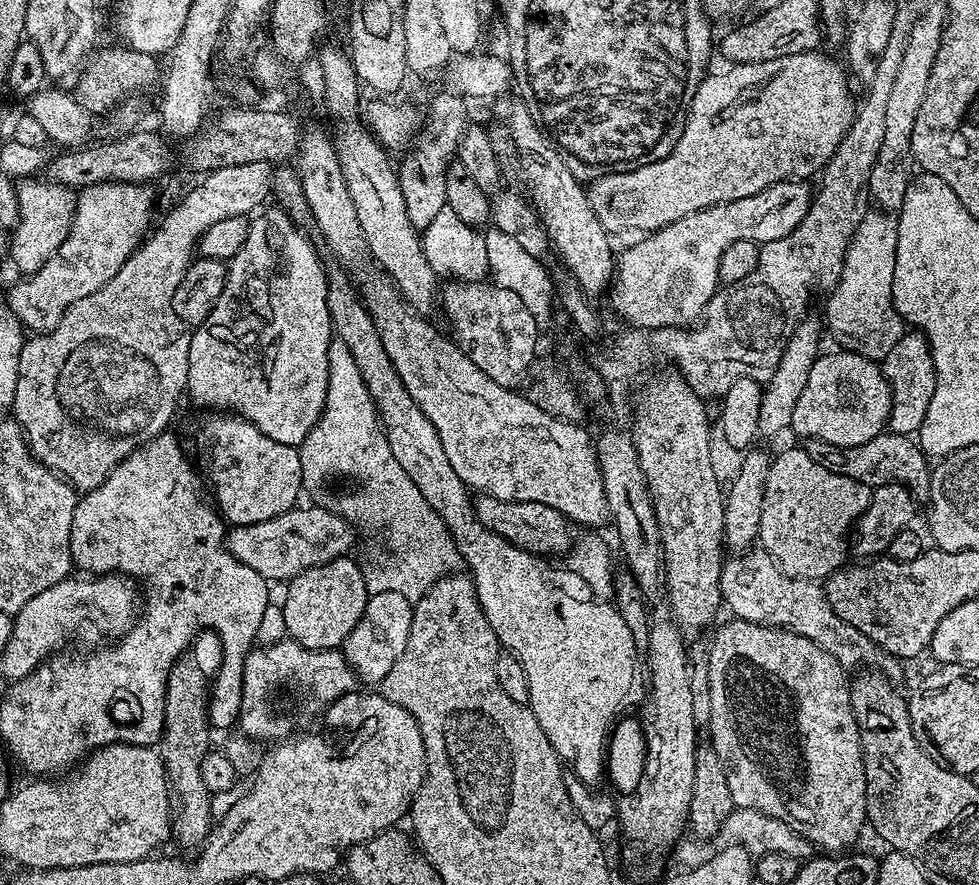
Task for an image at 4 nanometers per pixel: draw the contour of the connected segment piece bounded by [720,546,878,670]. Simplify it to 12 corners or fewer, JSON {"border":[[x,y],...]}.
{"border":[[759,546],[725,559],[735,619],[802,634],[845,670],[876,644],[834,614],[817,581]]}

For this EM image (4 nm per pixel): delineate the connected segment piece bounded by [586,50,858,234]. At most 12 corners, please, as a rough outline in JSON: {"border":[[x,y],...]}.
{"border":[[820,50],[705,75],[670,154],[587,189],[651,234],[815,177],[856,121]]}

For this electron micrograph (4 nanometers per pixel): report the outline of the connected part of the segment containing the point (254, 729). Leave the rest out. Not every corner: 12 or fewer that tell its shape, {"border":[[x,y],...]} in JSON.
{"border":[[282,639],[244,663],[248,740],[308,730],[358,677],[343,651]]}

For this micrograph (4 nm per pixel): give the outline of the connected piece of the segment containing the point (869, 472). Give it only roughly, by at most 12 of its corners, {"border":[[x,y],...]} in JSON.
{"border":[[912,436],[810,451],[832,472],[869,486],[903,484],[927,501],[930,460]]}

